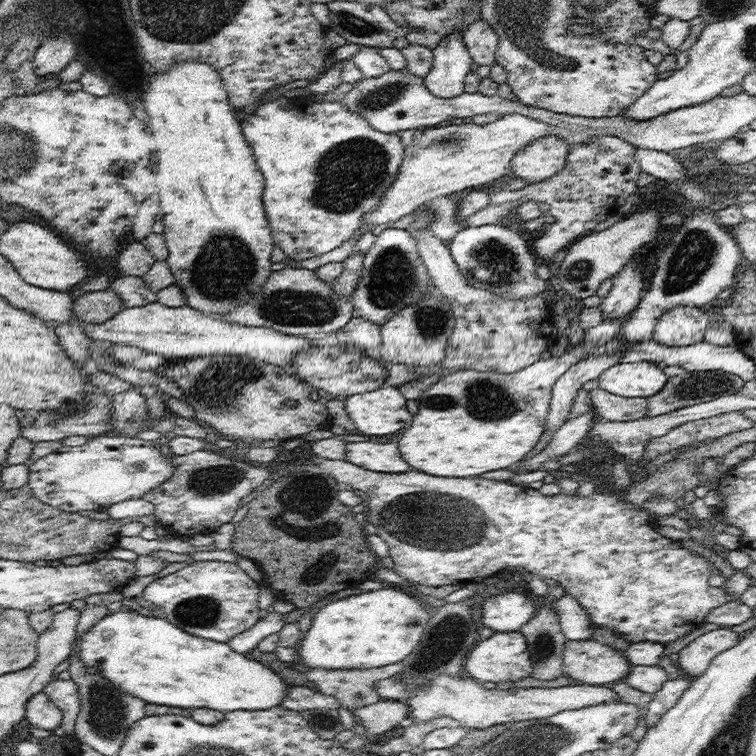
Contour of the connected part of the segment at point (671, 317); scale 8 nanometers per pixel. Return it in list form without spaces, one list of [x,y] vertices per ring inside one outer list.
[[[675,306],[657,318],[653,340],[672,347],[684,347],[705,340],[708,314],[706,309],[693,306]]]

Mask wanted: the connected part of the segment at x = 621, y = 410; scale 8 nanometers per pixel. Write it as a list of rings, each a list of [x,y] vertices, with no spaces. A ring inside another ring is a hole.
[[[599,387],[590,391],[590,397],[593,410],[602,420],[624,422],[638,420],[648,414],[647,399],[643,397],[617,396]]]

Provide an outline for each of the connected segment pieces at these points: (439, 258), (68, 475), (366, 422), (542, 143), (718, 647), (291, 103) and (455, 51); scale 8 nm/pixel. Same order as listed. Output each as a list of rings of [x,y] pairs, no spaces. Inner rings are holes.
[[[426,229],[418,231],[415,239],[432,284],[450,301],[455,315],[454,332],[442,363],[445,373],[476,370],[512,374],[541,360],[542,353],[558,342],[558,332],[554,329],[554,306],[550,306],[543,294],[516,300],[476,288],[462,276],[447,242]]]
[[[98,435],[80,446],[63,444],[60,449],[36,460],[29,467],[27,485],[38,500],[64,512],[106,510],[118,502],[143,498],[149,490],[170,480],[174,475],[173,455],[171,452],[163,456],[158,444],[138,437]]]
[[[385,385],[373,392],[356,394],[344,404],[357,433],[384,436],[408,428],[412,422],[412,414],[406,410],[406,398],[396,387]]]
[[[556,135],[533,140],[513,156],[510,173],[530,183],[546,180],[564,168],[569,149],[569,144]]]
[[[728,627],[709,631],[682,648],[675,664],[681,671],[681,675],[696,680],[710,666],[711,660],[715,656],[738,644],[741,638],[741,634]]]
[[[283,95],[272,99],[271,101],[265,101],[260,103],[260,106],[256,106],[249,110],[249,116],[241,122],[242,131],[248,144],[252,147],[255,154],[258,168],[266,180],[266,184],[263,190],[262,200],[264,204],[264,210],[266,210],[266,218],[271,228],[271,235],[273,242],[277,244],[284,254],[294,261],[312,259],[315,256],[326,254],[338,248],[345,240],[351,238],[352,235],[359,231],[359,228],[363,225],[363,216],[367,215],[370,211],[375,211],[380,199],[385,195],[385,192],[389,190],[392,183],[396,180],[397,174],[401,162],[404,158],[404,145],[401,143],[399,133],[385,133],[374,130],[366,120],[362,118],[361,114],[352,112],[344,103],[340,101],[335,102],[317,102],[311,100],[295,100],[284,97]]]
[[[448,35],[433,48],[433,65],[423,79],[425,87],[442,98],[460,96],[464,92],[464,78],[471,71],[472,63],[463,35]]]

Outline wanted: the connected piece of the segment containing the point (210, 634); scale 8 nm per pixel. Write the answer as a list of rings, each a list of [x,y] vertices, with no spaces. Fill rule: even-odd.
[[[194,561],[177,572],[153,580],[143,590],[143,598],[164,611],[162,616],[178,628],[184,628],[186,632],[190,632],[194,636],[227,643],[237,634],[252,628],[259,622],[259,585],[260,583],[254,581],[235,562]]]

